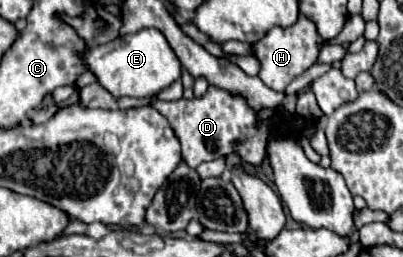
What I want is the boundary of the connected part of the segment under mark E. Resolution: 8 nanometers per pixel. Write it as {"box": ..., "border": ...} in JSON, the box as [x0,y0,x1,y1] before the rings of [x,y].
{"box":[85,29,181,97],"border":[[[141,29],[87,51],[85,61],[113,97],[155,97],[181,77],[181,61],[159,29]]]}

